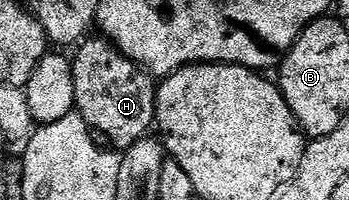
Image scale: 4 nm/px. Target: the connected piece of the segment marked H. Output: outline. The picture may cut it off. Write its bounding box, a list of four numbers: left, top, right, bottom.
[71,36,157,152]

